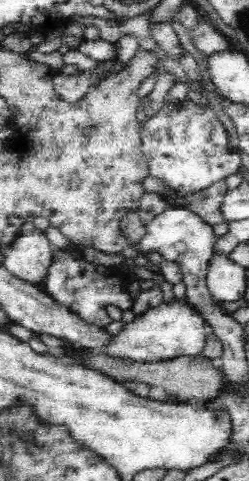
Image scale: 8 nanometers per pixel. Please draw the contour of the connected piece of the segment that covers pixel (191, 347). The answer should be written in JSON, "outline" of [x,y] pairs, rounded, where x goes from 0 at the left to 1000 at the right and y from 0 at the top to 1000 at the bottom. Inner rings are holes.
{"outline":[[[731,628],[667,632],[586,644],[562,657],[498,674],[482,694],[450,696],[398,721],[406,736],[442,746],[526,748],[562,757],[683,748],[711,740],[779,740],[815,728],[835,682],[767,640]]]}

